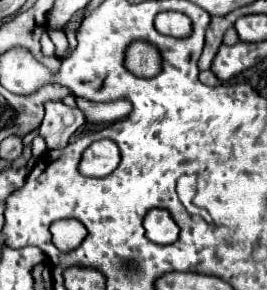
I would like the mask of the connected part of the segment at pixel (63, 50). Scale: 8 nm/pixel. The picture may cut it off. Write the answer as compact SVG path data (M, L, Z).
M47 28L47 30L49 30L49 36L55 44L55 54L59 54L59 58L67 58L69 56L69 42L67 42L65 32L59 32L53 28Z

